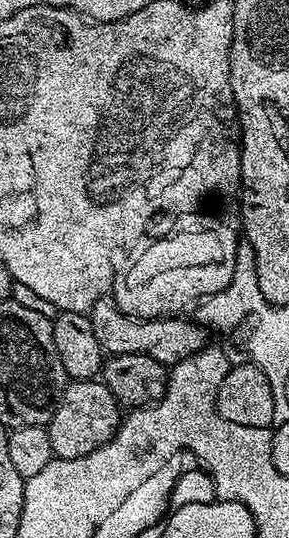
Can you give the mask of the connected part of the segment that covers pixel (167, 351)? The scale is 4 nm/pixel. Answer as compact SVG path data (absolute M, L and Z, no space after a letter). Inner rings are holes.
M104 298L96 302L96 304L91 308L91 311L89 313L89 319L91 322L91 326L93 328L93 338L97 338L97 342L99 345L103 347L104 353L106 353L107 356L120 356L121 354L145 354L149 358L153 358L157 362L161 362L165 366L174 366L182 362L185 358L189 358L193 354L197 354L200 352L202 348L208 347L209 340L207 340L207 332L208 329L204 327L202 323L199 322L176 322L173 320L132 320L130 315L124 314L123 316L121 313L118 312L117 309L114 308L113 305L110 304L110 299Z

